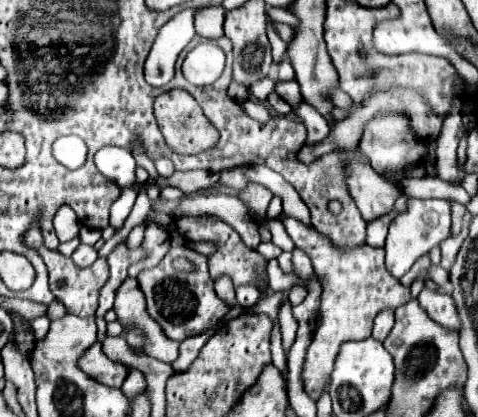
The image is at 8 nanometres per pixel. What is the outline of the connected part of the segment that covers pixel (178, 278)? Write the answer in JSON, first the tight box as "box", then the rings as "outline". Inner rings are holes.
{"box":[138,246,228,342],"outline":[[[174,246],[170,248],[170,252],[164,256],[164,260],[152,268],[152,270],[144,270],[138,274],[138,286],[142,288],[144,296],[146,296],[146,304],[148,304],[148,312],[150,316],[162,326],[164,334],[170,340],[182,342],[190,336],[202,334],[210,328],[214,328],[222,316],[228,312],[228,304],[222,302],[216,292],[214,292],[214,282],[208,276],[208,264],[206,264],[206,256],[194,252],[188,246]],[[178,256],[186,256],[188,260],[192,260],[196,264],[194,272],[178,272],[172,266],[172,260]]]}

